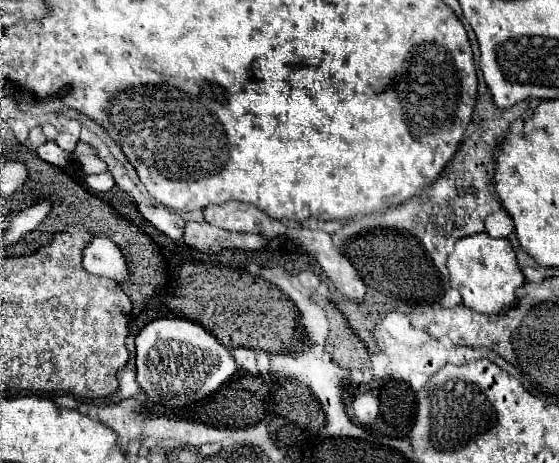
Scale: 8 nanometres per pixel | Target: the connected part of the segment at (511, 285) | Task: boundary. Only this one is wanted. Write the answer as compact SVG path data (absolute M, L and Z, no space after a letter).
M487 232L457 240L451 258L447 260L447 268L451 274L451 286L461 292L463 304L481 314L499 314L511 308L515 302L515 290L525 284L511 242L505 238L491 238Z

